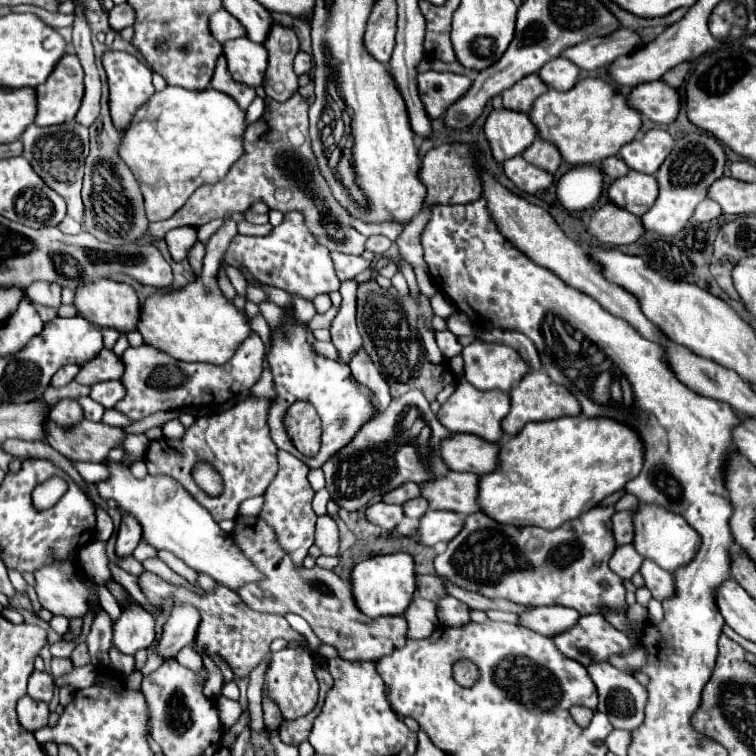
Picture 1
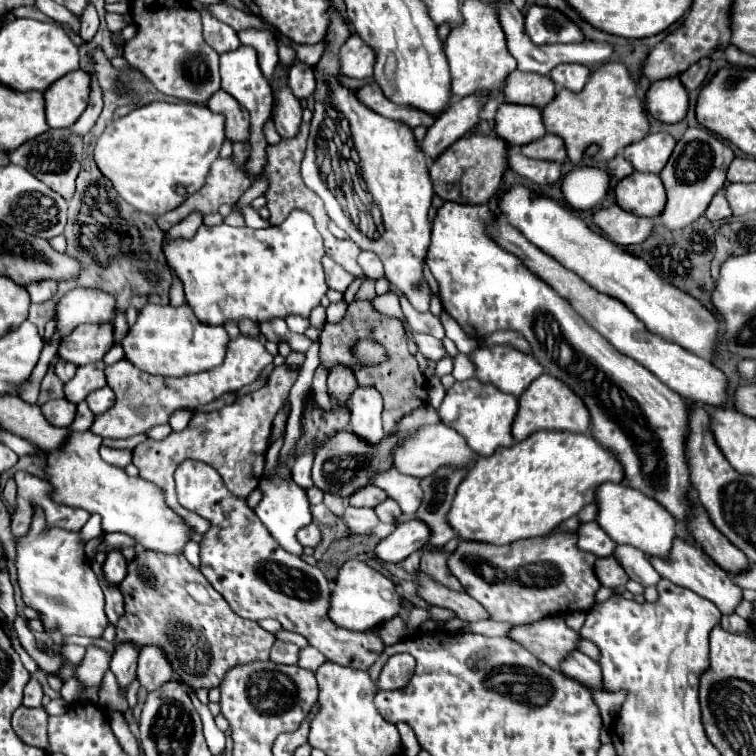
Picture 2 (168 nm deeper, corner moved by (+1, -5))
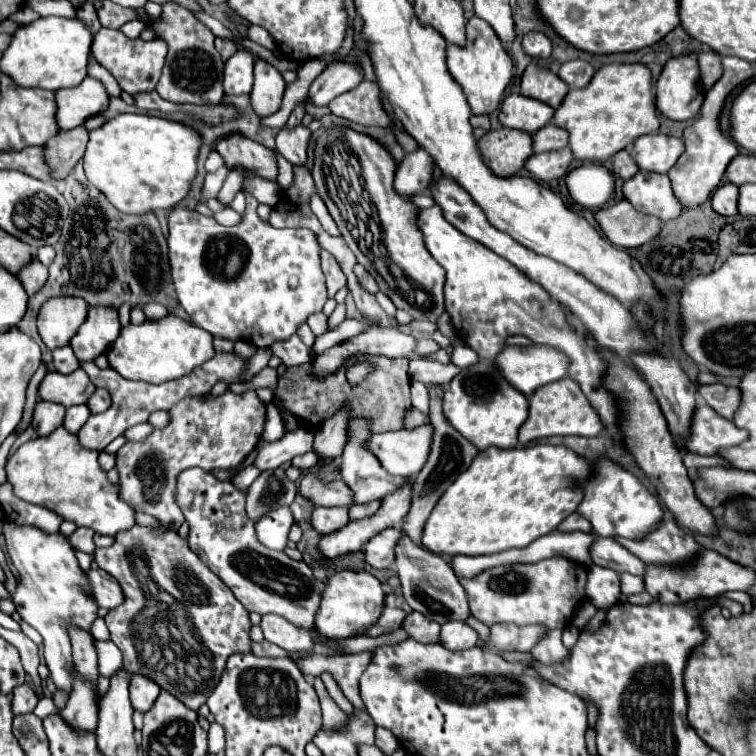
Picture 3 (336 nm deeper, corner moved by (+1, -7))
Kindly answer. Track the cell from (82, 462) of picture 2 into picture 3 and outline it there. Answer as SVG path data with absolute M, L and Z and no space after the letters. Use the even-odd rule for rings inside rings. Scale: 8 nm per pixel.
M62 426L44 438L22 444L8 456L4 468L14 496L36 506L46 506L76 526L86 526L108 536L134 526L134 510L118 498L116 486L106 480L106 472L98 466L98 452L82 448L76 434L70 434Z

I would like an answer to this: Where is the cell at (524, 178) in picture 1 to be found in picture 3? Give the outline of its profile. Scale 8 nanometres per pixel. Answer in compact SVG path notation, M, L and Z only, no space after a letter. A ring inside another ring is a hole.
M570 148L564 150L554 150L554 152L542 152L542 154L534 154L526 160L526 170L542 180L542 182L550 182L550 180L558 180L564 176L564 172L568 172L568 166L572 164L572 152ZM564 162L566 162L566 170L564 170Z

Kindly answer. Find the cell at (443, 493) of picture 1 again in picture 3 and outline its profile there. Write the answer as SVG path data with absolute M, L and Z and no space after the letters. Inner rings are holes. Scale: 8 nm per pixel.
M352 420L350 438L348 438L348 444L344 448L344 456L340 458L340 476L348 484L348 488L352 490L354 504L366 504L366 502L372 502L372 500L382 500L382 496L386 496L388 492L396 490L400 484L406 482L406 478L392 476L392 474L384 472L380 462L362 446L362 442L368 440L368 436L370 436L368 424L360 424L360 420Z

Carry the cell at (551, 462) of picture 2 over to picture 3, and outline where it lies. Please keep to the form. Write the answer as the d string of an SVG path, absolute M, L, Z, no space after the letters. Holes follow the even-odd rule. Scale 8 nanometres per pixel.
M538 444L530 448L486 448L478 452L472 460L468 470L464 470L450 488L442 494L438 504L434 506L430 518L424 524L422 546L434 554L444 556L480 556L480 554L496 554L508 548L522 548L528 546L532 540L544 536L546 532L556 530L556 526L570 516L580 500L582 492L574 486L580 480L586 480L592 472L592 464L574 454L566 446L552 446L552 444Z

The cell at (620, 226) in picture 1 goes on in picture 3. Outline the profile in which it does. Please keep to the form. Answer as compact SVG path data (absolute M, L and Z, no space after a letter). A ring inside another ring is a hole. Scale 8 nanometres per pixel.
M628 200L604 206L596 212L596 220L608 240L622 248L642 246L662 230L662 222L656 216L636 212Z

